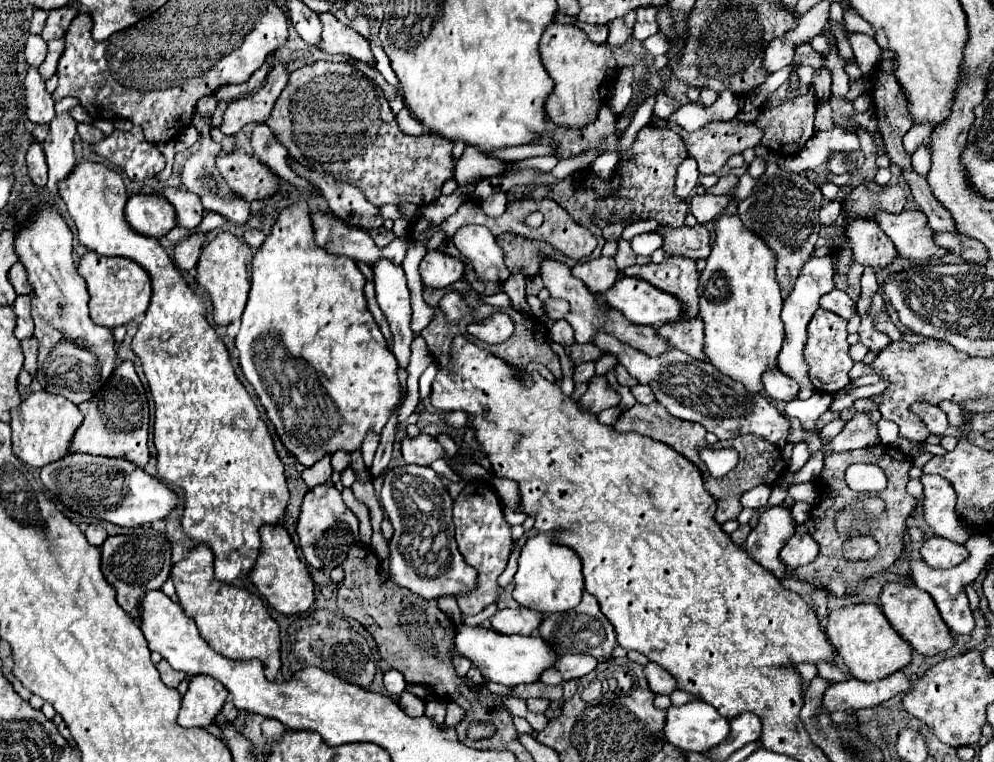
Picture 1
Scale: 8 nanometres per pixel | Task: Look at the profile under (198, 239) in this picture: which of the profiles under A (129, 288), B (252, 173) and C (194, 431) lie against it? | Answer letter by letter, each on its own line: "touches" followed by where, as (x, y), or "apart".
A: apart
B: apart
C: touches (176, 265)

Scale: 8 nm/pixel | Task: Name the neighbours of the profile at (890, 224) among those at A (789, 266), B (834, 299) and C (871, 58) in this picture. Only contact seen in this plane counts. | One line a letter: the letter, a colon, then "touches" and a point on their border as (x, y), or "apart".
A: apart
B: apart
C: apart

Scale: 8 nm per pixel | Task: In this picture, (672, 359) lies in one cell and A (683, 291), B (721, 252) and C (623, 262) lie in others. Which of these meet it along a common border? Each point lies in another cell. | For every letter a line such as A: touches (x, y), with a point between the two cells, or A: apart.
A: apart
B: touches (732, 379)
C: apart

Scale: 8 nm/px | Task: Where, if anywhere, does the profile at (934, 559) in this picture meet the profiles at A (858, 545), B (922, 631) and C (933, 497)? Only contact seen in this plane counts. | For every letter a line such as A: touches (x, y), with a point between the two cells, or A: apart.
A: apart
B: apart
C: touches (948, 539)

